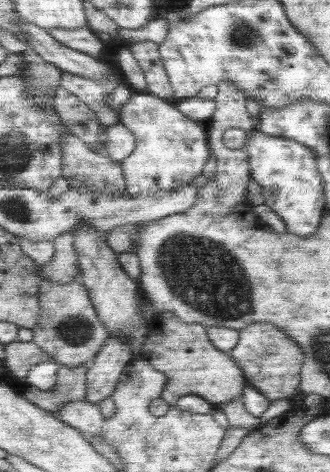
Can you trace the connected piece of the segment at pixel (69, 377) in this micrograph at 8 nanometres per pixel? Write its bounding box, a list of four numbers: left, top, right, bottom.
[22,365,89,417]

